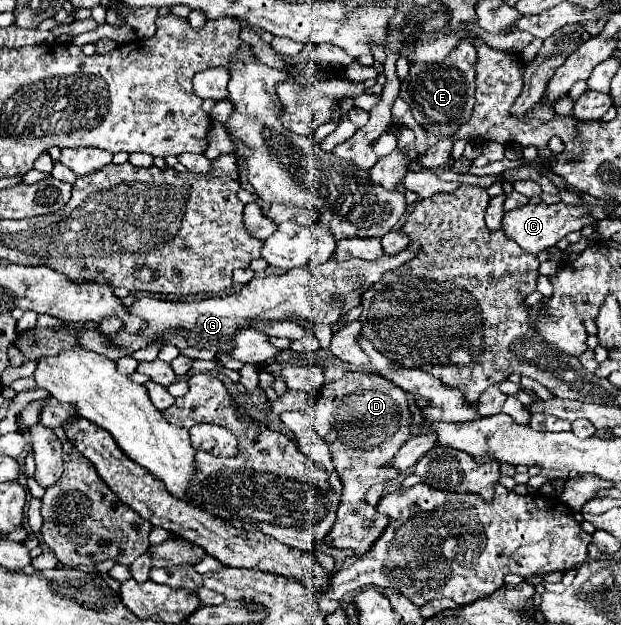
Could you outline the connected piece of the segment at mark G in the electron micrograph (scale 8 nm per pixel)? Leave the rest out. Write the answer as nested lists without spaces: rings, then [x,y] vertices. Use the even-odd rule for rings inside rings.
[[[418,244],[408,246],[404,252],[396,256],[382,256],[378,260],[350,260],[350,262],[334,262],[328,260],[326,264],[312,266],[308,264],[306,268],[294,268],[286,272],[284,276],[266,276],[266,278],[254,278],[248,286],[242,288],[238,294],[226,294],[226,296],[216,296],[200,302],[168,302],[168,300],[158,300],[152,296],[138,296],[136,304],[130,306],[130,310],[144,318],[148,322],[146,334],[128,334],[124,328],[120,334],[112,338],[106,338],[98,330],[84,330],[84,328],[70,328],[56,334],[52,328],[34,328],[28,332],[18,334],[16,344],[26,356],[26,360],[38,360],[38,356],[56,356],[60,354],[62,348],[68,348],[68,342],[72,344],[72,336],[76,344],[82,344],[84,348],[90,348],[98,354],[108,356],[110,360],[118,360],[122,356],[134,354],[136,350],[148,346],[154,338],[164,338],[164,342],[170,342],[178,348],[186,346],[196,346],[196,348],[208,348],[214,352],[230,352],[230,340],[234,336],[236,328],[248,328],[250,318],[264,318],[264,320],[290,320],[294,314],[304,316],[314,322],[324,322],[324,324],[334,324],[338,320],[338,312],[330,310],[328,302],[334,296],[340,296],[348,308],[354,308],[360,304],[360,294],[378,282],[384,272],[392,268],[400,268],[406,260],[414,258],[418,252]]]

